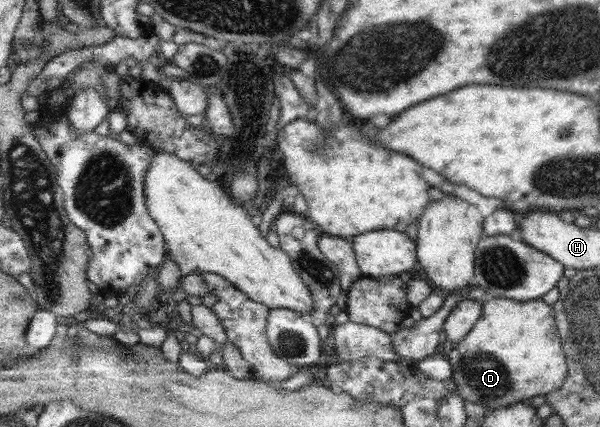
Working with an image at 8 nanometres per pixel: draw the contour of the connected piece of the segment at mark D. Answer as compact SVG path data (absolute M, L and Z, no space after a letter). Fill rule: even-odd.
M497 297L497 299L491 299L484 303L483 316L475 324L472 331L468 333L468 336L461 341L457 347L453 347L450 354L447 355L448 360L451 362L453 367L453 381L459 389L460 396L465 401L479 402L481 405L486 405L489 409L497 409L501 406L508 406L509 404L515 402L527 401L530 397L535 397L536 395L542 396L543 394L552 392L553 390L559 389L561 384L564 384L566 377L566 361L563 357L563 352L561 351L562 345L559 345L560 336L555 331L555 322L553 321L553 309L549 305L545 305L543 301L513 301L503 297Z

